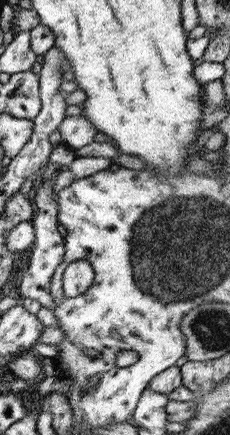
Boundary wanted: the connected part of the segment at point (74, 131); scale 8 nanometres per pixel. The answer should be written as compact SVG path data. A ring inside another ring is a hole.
M83 116L65 117L57 130L61 132L60 144L73 151L89 145L98 133L94 123Z

